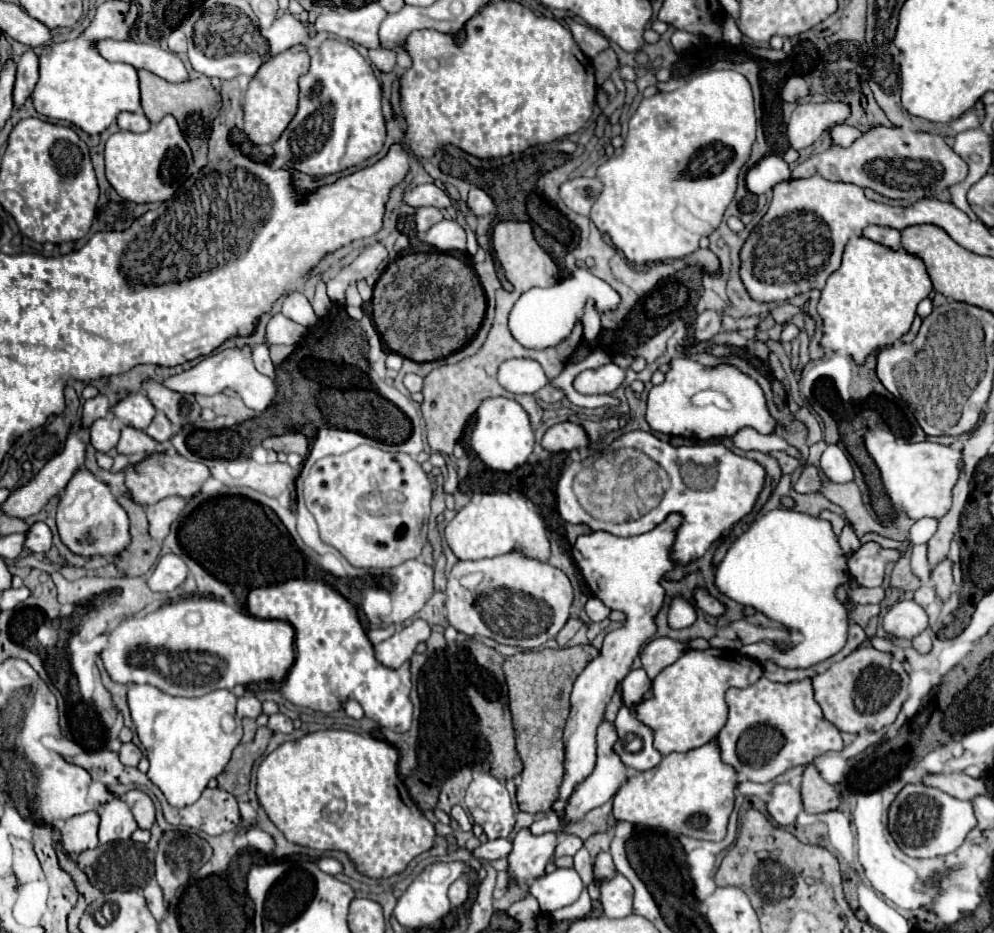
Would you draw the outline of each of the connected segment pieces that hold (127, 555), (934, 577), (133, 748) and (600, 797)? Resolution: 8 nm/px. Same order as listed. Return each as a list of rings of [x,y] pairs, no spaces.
[[[121,495],[119,503],[123,509],[129,513],[131,519],[131,545],[115,557],[115,563],[119,571],[127,577],[137,577],[145,575],[153,563],[159,557],[159,545],[157,541],[149,535],[149,521],[145,517],[145,509],[137,505],[129,495]]]
[[[945,559],[943,563],[939,563],[933,573],[931,573],[931,583],[937,591],[937,599],[939,601],[947,601],[951,595],[951,585],[953,585],[953,577],[951,577],[951,563],[949,559]]]
[[[123,743],[123,747],[119,749],[119,757],[121,757],[121,763],[123,765],[137,767],[137,763],[143,757],[143,753],[141,753],[141,749],[135,743]]]
[[[603,721],[597,729],[597,763],[595,763],[595,769],[591,771],[591,775],[587,779],[583,779],[579,785],[575,785],[571,797],[567,799],[567,805],[563,809],[563,813],[557,813],[557,811],[551,811],[551,813],[545,813],[543,817],[535,819],[535,823],[529,827],[531,835],[543,835],[543,833],[549,833],[549,831],[563,831],[567,825],[571,823],[579,823],[591,809],[607,803],[615,793],[617,789],[629,779],[627,775],[627,765],[621,761],[621,757],[613,751],[613,745],[617,741],[617,731],[615,731],[615,725],[611,721]]]

